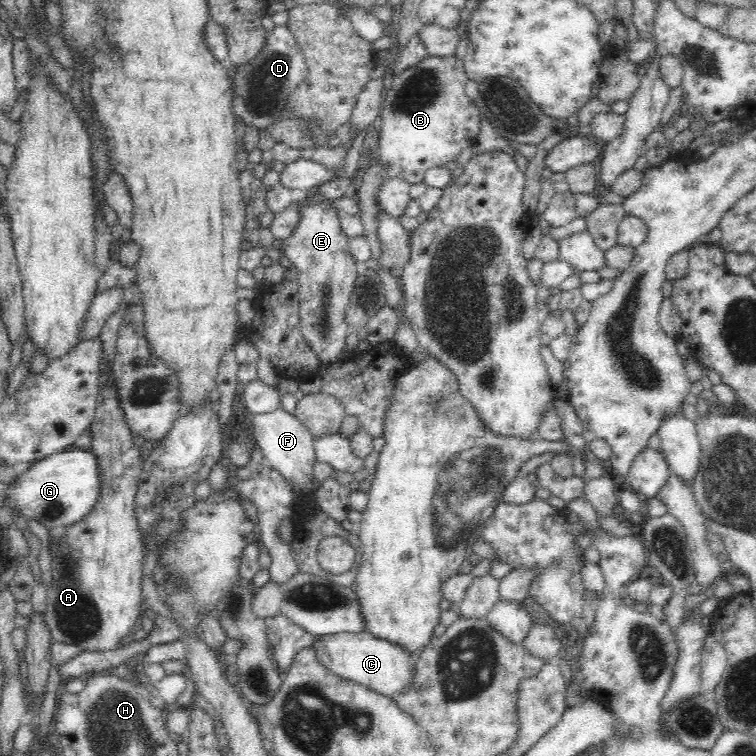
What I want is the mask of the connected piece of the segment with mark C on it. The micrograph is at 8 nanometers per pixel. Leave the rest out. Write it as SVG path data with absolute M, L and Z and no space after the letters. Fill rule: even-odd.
M366 630L324 634L314 639L311 649L317 662L332 674L361 684L379 694L392 698L396 692L410 688L414 658L399 646L378 639Z

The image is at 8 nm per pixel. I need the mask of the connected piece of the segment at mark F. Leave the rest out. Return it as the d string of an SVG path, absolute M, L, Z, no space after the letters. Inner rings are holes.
M282 406L276 407L271 411L263 413L253 413L249 420L251 424L251 438L254 440L257 448L268 459L278 472L292 483L305 485L309 483L311 477L312 465L316 462L315 450L313 447L313 436L295 414L286 412Z

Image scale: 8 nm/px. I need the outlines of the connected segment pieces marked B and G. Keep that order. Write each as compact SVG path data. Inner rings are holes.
M455 55L448 57L426 56L412 69L393 76L392 88L384 93L381 102L381 114L377 126L379 127L378 144L376 144L376 160L378 166L382 164L385 174L382 178L392 180L401 178L410 185L420 183L424 173L429 168L446 165L449 161L456 161L461 152L474 144L480 130L480 111L464 91L464 84L468 82L463 59Z
M72 447L37 460L30 468L20 468L18 478L7 483L2 494L2 506L24 520L36 520L49 531L51 536L58 535L62 529L83 519L92 510L99 495L99 474L97 460L88 448Z

